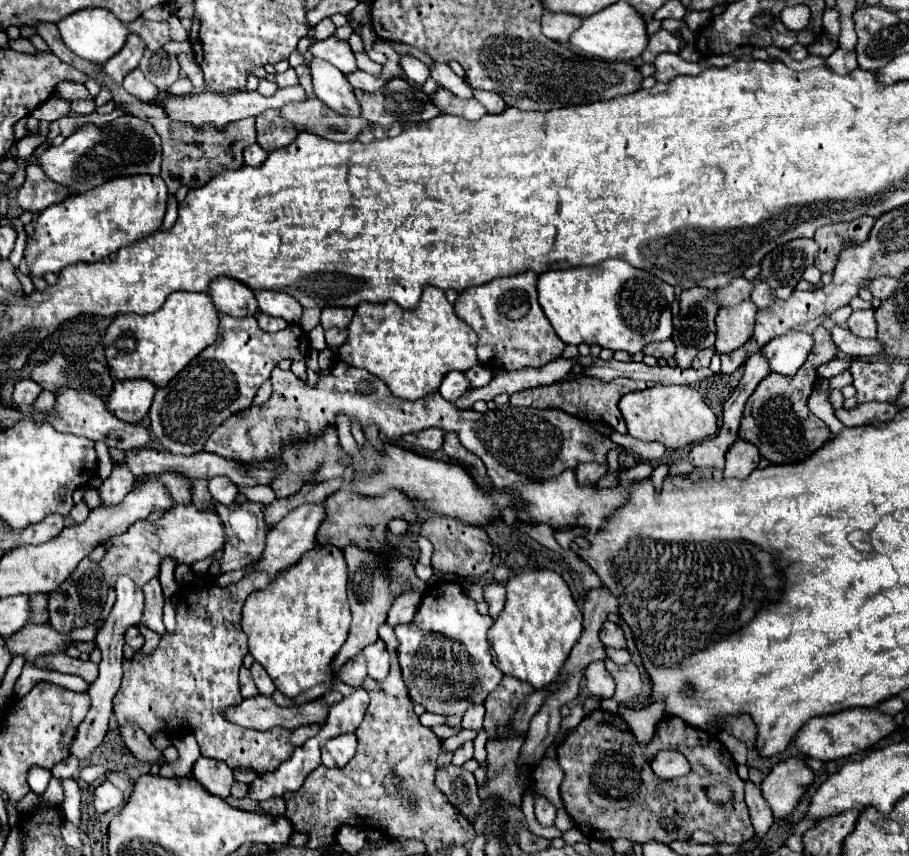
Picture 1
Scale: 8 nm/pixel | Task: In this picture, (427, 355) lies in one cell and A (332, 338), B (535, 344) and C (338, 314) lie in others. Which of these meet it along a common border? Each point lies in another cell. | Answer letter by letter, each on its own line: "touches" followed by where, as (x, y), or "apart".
A: touches (345, 340)
B: touches (471, 329)
C: touches (351, 318)

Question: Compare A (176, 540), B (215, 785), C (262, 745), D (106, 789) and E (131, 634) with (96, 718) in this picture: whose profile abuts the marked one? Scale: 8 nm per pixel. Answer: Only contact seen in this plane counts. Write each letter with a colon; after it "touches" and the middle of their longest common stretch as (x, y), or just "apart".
A: touches (129, 577)
B: apart
C: touches (119, 687)
D: apart
E: touches (125, 630)

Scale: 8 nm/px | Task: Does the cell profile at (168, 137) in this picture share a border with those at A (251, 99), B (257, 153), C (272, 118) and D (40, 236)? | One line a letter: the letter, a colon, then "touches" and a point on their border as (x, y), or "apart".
A: touches (198, 125)
B: touches (244, 149)
C: touches (255, 131)
D: touches (165, 184)

